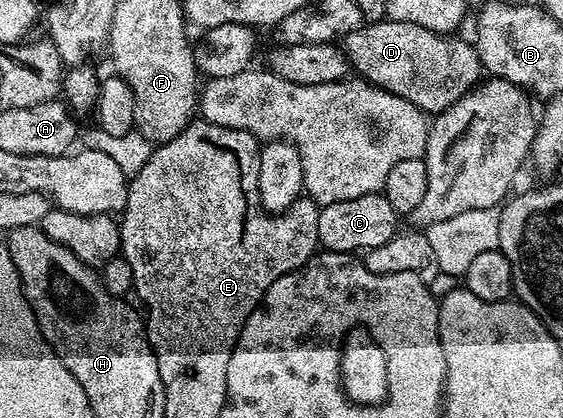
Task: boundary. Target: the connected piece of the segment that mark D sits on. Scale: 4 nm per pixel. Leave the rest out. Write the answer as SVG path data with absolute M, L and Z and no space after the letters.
M385 19L363 23L349 31L340 41L340 47L351 68L375 87L384 88L393 95L411 101L428 115L450 108L456 100L477 86L483 69L477 48L460 40L437 34L410 22Z

